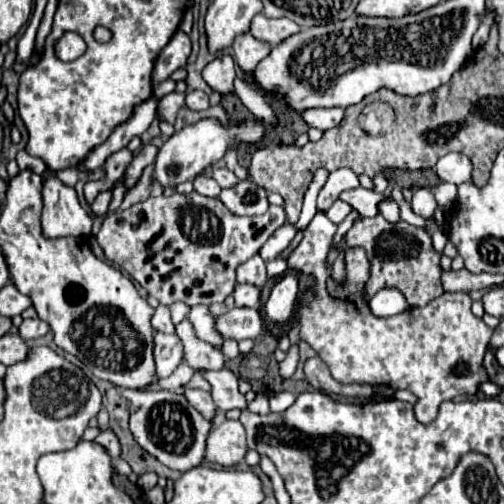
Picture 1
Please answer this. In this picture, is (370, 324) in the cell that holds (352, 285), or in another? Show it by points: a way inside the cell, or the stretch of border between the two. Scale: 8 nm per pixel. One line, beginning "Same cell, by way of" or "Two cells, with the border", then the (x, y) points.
Same cell, by way of (360, 305)

